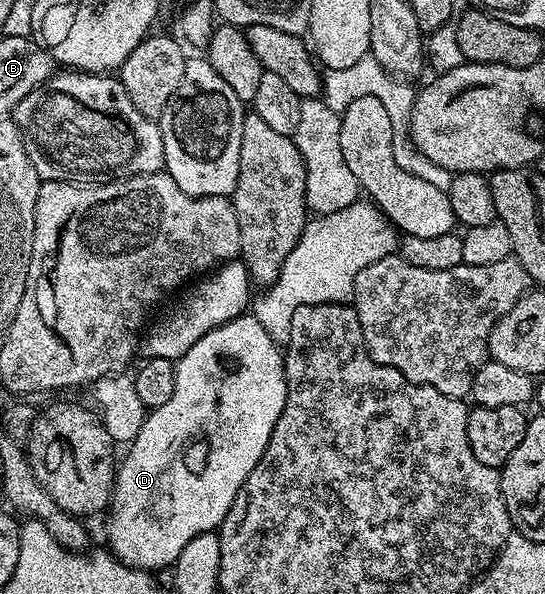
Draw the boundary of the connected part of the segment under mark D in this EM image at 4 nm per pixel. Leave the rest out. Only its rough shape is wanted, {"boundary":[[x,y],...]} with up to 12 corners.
{"boundary":[[252,315],[178,357],[115,469],[108,552],[220,530],[285,406]]}

